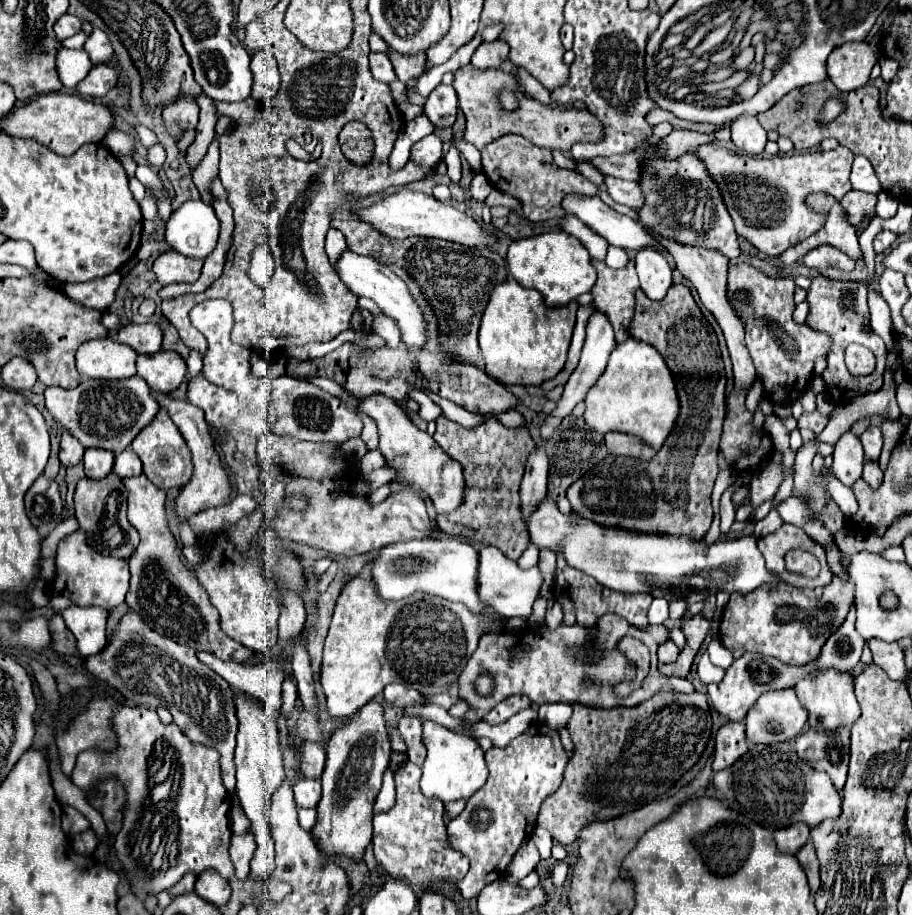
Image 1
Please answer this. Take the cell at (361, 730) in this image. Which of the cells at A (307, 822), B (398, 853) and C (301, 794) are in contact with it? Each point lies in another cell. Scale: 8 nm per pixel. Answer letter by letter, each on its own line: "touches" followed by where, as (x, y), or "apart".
A: touches (316, 820)
B: touches (372, 828)
C: touches (320, 793)

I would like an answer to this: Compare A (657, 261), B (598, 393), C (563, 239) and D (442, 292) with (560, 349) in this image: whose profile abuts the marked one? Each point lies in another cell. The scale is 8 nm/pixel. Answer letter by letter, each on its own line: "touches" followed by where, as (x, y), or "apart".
A: apart
B: apart
C: touches (540, 294)
D: touches (489, 299)

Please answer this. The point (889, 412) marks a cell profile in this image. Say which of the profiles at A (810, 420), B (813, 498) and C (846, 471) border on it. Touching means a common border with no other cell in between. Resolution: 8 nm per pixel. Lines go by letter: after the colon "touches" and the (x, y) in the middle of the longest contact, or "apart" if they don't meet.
A: touches (823, 428)
B: touches (823, 441)
C: touches (840, 435)

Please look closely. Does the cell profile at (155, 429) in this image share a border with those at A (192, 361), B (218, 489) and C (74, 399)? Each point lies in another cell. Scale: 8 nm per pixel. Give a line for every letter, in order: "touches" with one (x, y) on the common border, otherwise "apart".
A: apart
B: touches (184, 442)
C: touches (144, 427)

